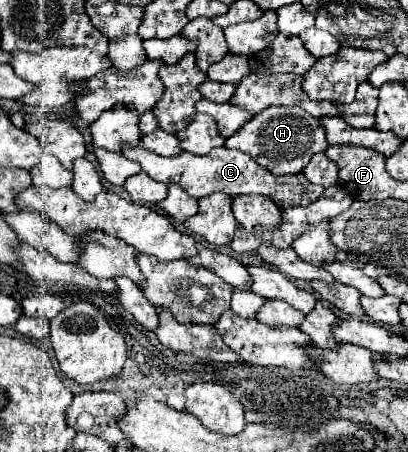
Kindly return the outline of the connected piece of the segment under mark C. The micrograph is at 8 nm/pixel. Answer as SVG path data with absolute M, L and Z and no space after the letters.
M125 147L123 155L127 159L137 161L141 165L141 169L151 179L165 183L165 185L177 183L189 195L193 195L197 199L217 193L217 191L227 193L227 195L259 193L259 195L269 197L277 207L287 209L287 207L305 207L305 205L317 201L321 197L321 193L325 191L325 187L319 187L319 185L313 185L311 181L307 181L303 173L275 177L269 171L263 171L263 167L259 167L255 163L255 159L251 159L251 155L243 155L243 151L235 151L235 149L227 149L227 147L219 147L205 157L191 155L191 153L181 153L179 157L161 157L161 155L147 151L145 147Z

